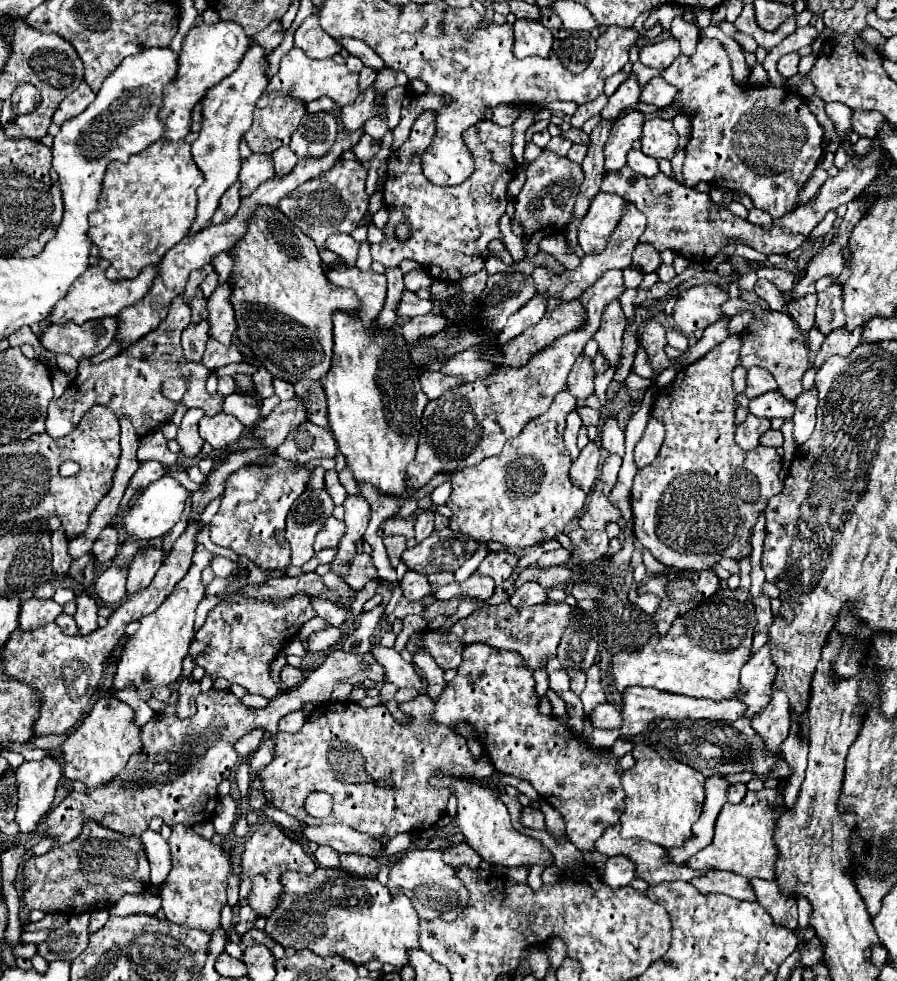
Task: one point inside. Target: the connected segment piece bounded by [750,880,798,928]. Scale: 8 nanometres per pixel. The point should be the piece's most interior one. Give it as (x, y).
(782, 907)

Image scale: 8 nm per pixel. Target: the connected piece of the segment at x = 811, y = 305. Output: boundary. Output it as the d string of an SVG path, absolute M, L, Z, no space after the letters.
M808 294L788 302L788 314L796 320L802 332L808 332L814 326L814 308L816 308L816 294Z

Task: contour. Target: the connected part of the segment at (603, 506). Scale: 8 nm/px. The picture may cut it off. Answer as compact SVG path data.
M610 454L604 460L600 478L594 482L592 488L590 504L586 506L586 512L580 518L580 526L584 530L604 530L608 522L616 522L622 518L620 508L610 502L610 492L616 486L620 466L622 466L622 458L618 454Z

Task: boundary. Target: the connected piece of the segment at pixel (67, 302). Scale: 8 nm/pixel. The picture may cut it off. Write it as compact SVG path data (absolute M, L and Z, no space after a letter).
M102 258L98 260L96 266L90 266L88 272L84 272L84 276L80 276L80 280L76 280L76 284L72 284L72 288L68 290L68 296L64 300L60 300L60 304L56 304L48 322L62 324L62 322L74 320L76 324L84 324L86 320L100 320L106 316L118 316L124 308L140 302L142 296L148 294L154 278L158 276L158 266L146 266L144 272L140 272L132 280L108 280L106 268L108 268L108 262Z

